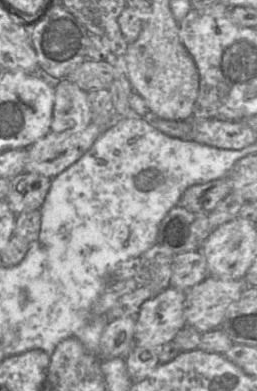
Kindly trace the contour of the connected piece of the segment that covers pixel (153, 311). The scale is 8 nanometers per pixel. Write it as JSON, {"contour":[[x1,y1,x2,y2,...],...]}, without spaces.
{"contour":[[170,286,143,303,136,315,134,345,160,348,173,340,186,326,185,292]]}

